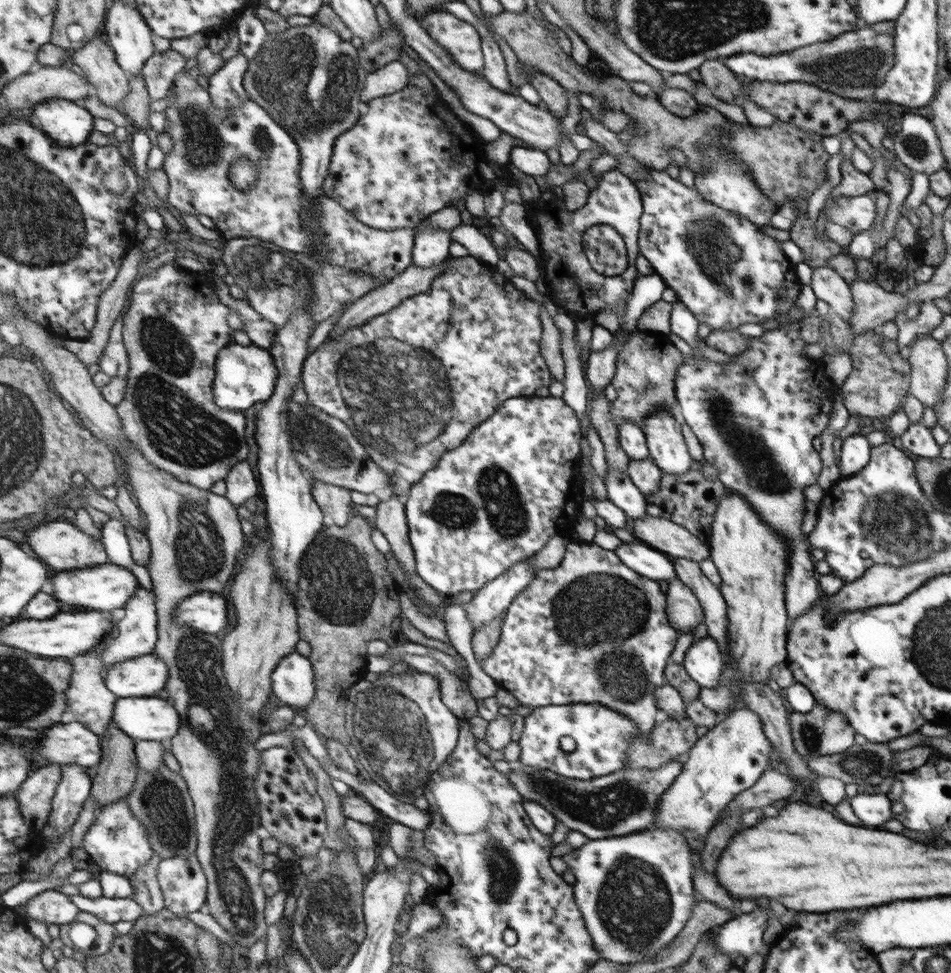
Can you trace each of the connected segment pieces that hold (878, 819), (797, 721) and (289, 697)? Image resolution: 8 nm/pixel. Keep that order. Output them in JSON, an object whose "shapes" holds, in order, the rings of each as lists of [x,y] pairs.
{"shapes":[[[[883,791],[877,794],[858,793],[850,799],[853,812],[869,829],[880,828],[891,817],[891,802]]],[[[816,705],[806,714],[794,712],[789,718],[794,749],[805,760],[845,753],[855,745],[856,730],[848,724],[841,713],[830,713],[827,710],[829,709]]],[[[294,651],[282,659],[282,664],[274,672],[275,699],[281,705],[292,706],[303,712],[317,696],[316,676],[312,658]]]]}

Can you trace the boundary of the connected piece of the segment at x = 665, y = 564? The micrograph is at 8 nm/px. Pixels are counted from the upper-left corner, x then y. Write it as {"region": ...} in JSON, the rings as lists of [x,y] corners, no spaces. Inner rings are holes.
{"region":[[[640,541],[622,543],[614,552],[626,566],[655,581],[670,582],[677,576],[673,562],[665,553]]]}

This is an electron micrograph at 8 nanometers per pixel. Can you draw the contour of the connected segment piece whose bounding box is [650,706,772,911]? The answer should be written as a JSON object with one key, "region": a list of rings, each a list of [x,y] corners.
{"region":[[[746,706],[721,717],[708,731],[689,751],[682,772],[658,801],[654,824],[650,827],[672,828],[684,834],[690,846],[690,854],[693,855],[696,889],[700,894],[704,894],[706,900],[716,902],[722,908],[732,911],[730,908],[734,906],[734,900],[726,896],[726,892],[722,892],[720,886],[716,886],[716,878],[712,874],[704,872],[700,852],[704,850],[707,834],[719,823],[722,812],[732,804],[738,794],[750,789],[750,786],[760,780],[762,773],[768,770],[772,745],[766,739],[765,727],[762,726],[760,716],[752,713]]]}

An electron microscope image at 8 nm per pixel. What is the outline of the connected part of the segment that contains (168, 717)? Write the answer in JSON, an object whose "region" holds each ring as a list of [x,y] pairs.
{"region":[[[160,697],[119,698],[115,705],[115,724],[137,741],[172,740],[182,729],[177,707]]]}

